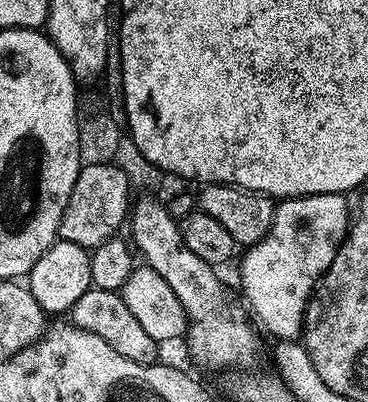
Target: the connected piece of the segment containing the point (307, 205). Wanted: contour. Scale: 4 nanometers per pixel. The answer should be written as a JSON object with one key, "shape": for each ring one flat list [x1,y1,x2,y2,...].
{"shape":[[315,193,281,200,276,205,270,231,257,245,245,248,244,258,243,253,239,258,240,285,244,288,243,300,247,308,257,322,260,320,264,324,265,331,281,337,281,342,291,342,304,332,304,313,308,309,309,299,312,298,312,291,320,282,321,275,330,267,344,238,348,236,350,228,348,200,349,198,343,193]]}

